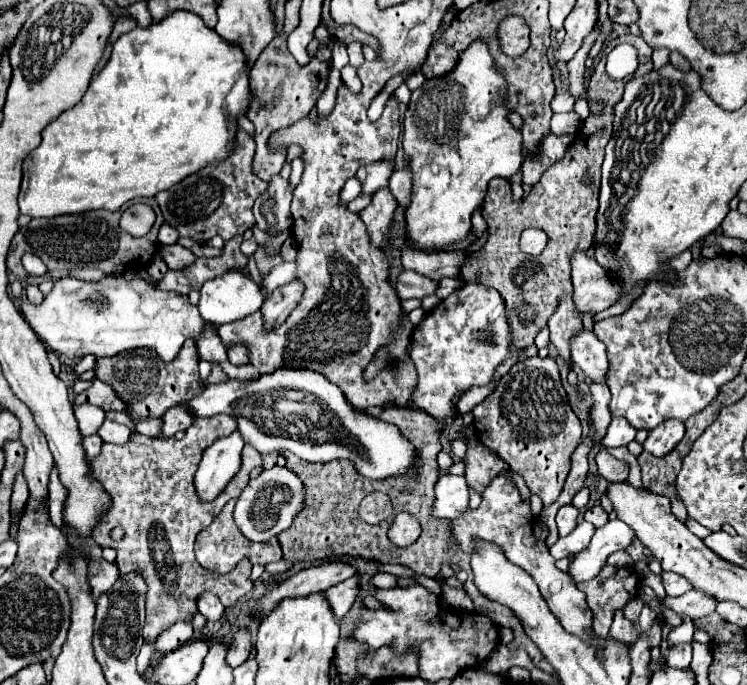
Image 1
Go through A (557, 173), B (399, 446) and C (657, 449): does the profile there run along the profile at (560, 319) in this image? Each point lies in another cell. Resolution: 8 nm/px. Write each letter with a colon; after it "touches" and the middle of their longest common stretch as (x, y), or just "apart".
A: touches (557, 305)
B: apart
C: apart

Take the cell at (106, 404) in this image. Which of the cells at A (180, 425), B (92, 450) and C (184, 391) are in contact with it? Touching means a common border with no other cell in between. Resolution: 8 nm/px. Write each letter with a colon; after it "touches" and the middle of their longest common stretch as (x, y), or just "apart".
A: apart
B: apart
C: touches (115, 391)

